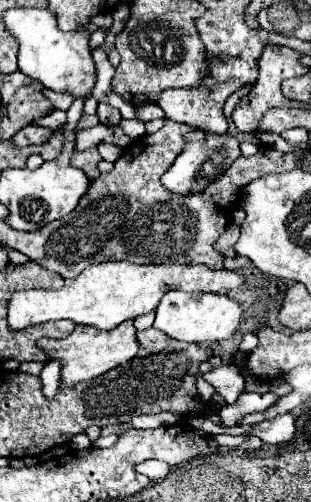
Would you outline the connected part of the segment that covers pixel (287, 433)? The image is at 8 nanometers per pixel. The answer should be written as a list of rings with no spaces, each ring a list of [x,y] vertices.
[[[282,414],[274,420],[264,420],[250,428],[248,436],[258,436],[264,444],[284,444],[294,436],[294,416]]]

